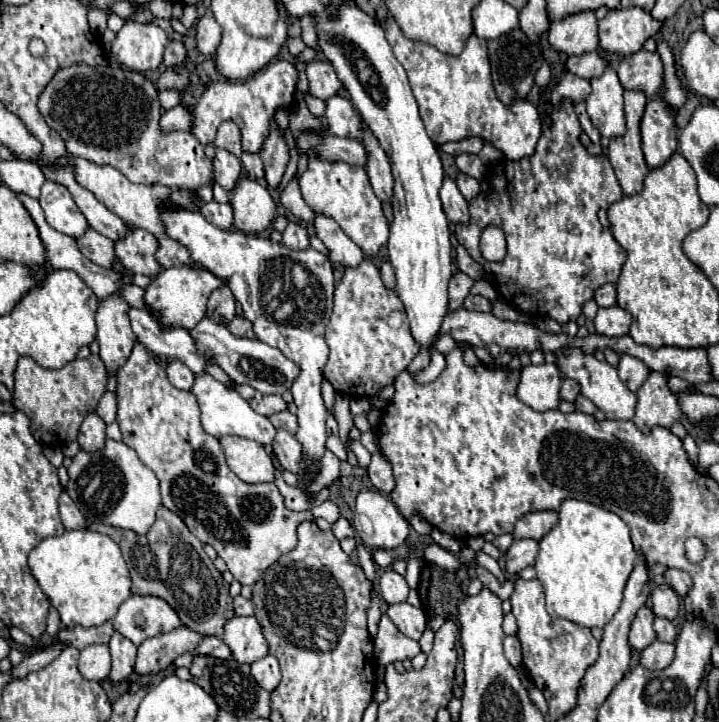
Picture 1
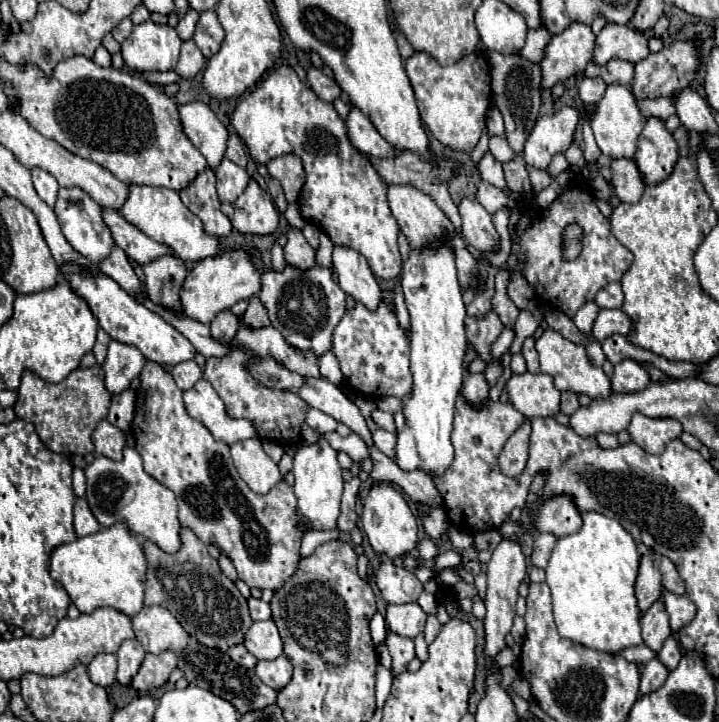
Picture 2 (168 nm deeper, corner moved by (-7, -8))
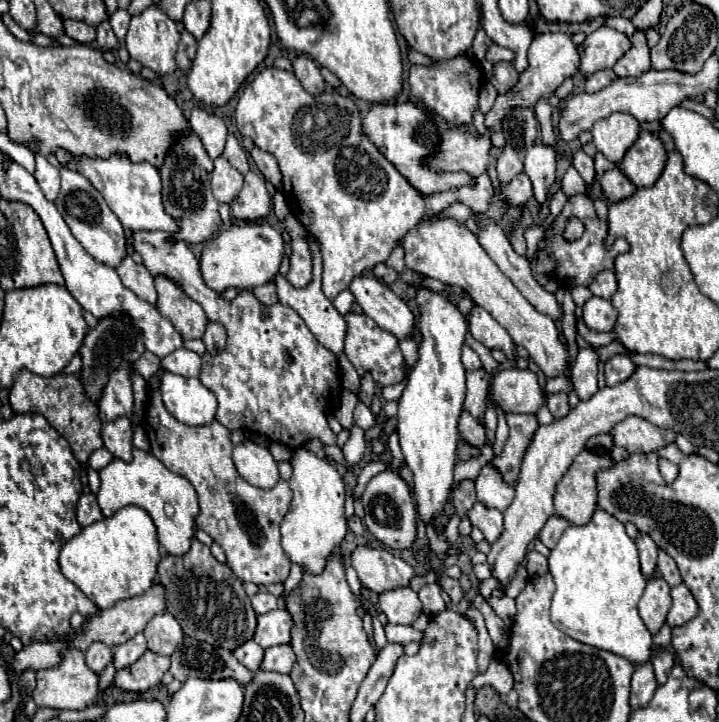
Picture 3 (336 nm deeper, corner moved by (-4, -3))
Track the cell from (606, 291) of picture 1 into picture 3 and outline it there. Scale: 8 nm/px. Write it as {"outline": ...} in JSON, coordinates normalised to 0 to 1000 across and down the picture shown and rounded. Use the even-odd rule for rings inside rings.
{"outline":[[[837,375],[818,398],[829,411],[837,411],[837,414],[848,414],[857,400],[860,400],[860,392],[857,392],[857,381],[854,375]]]}

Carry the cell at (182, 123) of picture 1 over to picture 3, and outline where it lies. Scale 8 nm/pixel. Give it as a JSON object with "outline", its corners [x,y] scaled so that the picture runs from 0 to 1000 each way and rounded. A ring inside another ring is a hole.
{"outline":[[[278,148],[267,151],[267,157],[261,162],[261,170],[264,170],[264,179],[284,198],[289,215],[295,220],[306,217],[309,209],[312,209],[312,198],[314,198],[314,170],[306,162],[295,159],[295,157],[289,157]]]}

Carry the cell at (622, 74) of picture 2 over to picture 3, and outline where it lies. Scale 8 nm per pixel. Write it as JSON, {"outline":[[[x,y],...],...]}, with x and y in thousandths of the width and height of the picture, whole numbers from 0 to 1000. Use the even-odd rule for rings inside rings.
{"outline":[[[885,43],[876,57],[882,60],[876,71],[868,73],[868,79],[862,79],[862,84],[857,84],[857,90],[851,93],[857,107],[887,107],[890,101],[904,96],[904,68],[898,62],[896,46]]]}

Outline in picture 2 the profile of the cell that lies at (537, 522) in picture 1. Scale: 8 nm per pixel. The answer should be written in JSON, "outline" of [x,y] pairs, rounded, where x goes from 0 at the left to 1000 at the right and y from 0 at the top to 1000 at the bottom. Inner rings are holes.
{"outline":[[[777,684],[764,690],[755,698],[755,706],[747,717],[747,734],[766,737],[772,742],[797,740],[808,731],[808,726],[811,726],[808,709],[791,684]]]}

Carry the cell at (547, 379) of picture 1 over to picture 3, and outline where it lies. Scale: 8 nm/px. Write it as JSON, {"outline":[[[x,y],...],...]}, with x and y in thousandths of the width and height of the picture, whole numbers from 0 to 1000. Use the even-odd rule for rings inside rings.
{"outline":[[[701,511],[687,519],[682,539],[684,553],[709,572],[748,572],[748,566],[759,561],[759,544],[737,511]]]}

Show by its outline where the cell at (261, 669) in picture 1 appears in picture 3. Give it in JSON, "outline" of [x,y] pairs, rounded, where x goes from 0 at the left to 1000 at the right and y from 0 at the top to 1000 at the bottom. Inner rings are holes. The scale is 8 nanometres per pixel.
{"outline":[[[384,893],[384,896],[376,896],[367,902],[362,927],[384,929],[384,932],[403,932],[409,916],[412,916],[412,907],[403,893]]]}

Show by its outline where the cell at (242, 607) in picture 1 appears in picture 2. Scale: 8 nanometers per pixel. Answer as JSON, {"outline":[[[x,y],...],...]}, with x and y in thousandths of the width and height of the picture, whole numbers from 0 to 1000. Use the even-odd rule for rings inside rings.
{"outline":[[[346,828],[346,845],[349,845],[349,856],[352,859],[374,859],[377,856],[377,842],[366,831]]]}

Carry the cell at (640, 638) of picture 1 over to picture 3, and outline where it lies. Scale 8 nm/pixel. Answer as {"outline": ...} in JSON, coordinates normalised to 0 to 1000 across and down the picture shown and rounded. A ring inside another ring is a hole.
{"outline":[[[904,802],[887,835],[887,846],[898,871],[907,880],[912,880],[926,863],[926,849],[932,838],[935,838],[935,830],[932,830],[929,807],[924,802]]]}

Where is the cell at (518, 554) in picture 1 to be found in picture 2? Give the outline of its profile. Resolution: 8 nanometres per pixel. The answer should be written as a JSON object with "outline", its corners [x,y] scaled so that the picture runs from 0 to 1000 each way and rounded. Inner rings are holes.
{"outline":[[[747,740],[744,751],[741,751],[741,767],[739,767],[739,781],[758,787],[766,770],[769,756],[775,753],[775,742],[772,740]]]}

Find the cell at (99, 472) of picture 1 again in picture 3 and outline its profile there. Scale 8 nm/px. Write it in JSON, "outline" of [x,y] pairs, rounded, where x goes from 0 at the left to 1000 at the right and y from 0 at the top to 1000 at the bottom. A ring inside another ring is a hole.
{"outline":[[[186,619],[186,636],[181,641],[156,636],[139,658],[139,677],[134,683],[139,708],[145,716],[159,713],[175,699],[192,699],[211,716],[220,749],[236,769],[256,769],[264,760],[264,747],[270,741],[270,716],[275,713],[275,691],[270,675],[250,658],[234,652],[211,627],[195,625]]]}

